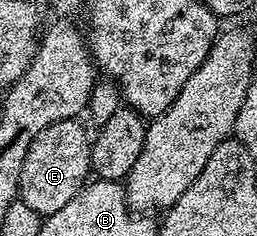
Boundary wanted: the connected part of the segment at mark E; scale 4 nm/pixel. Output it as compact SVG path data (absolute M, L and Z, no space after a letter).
M78 118L60 120L56 124L48 124L36 140L32 140L32 148L28 148L28 156L24 156L24 168L20 172L18 193L20 200L32 208L32 212L40 215L60 212L72 196L76 196L87 185L91 177L90 143L91 135L81 126Z

